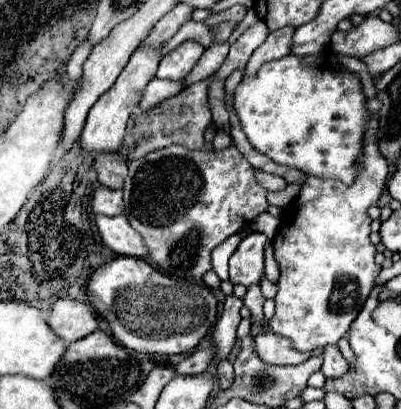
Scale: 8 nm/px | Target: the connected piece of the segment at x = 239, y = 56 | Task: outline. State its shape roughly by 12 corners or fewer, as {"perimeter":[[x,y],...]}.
{"perimeter":[[252,24],[232,46],[214,78],[244,68],[266,40],[268,26]]}

